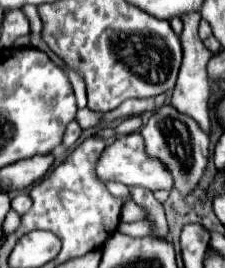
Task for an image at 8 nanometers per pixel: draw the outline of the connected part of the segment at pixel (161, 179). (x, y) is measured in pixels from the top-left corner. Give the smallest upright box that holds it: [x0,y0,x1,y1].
[97,132,173,190]

